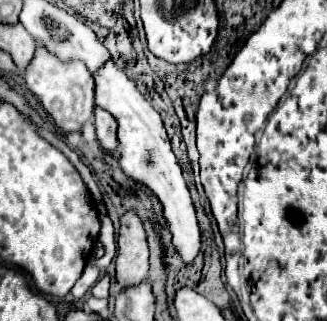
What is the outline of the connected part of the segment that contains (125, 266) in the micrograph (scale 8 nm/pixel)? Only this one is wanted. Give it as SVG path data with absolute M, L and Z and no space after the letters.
M133 211L121 215L117 245L119 249L115 257L115 265L117 265L115 279L119 287L127 289L143 283L149 273L149 247L143 225Z

